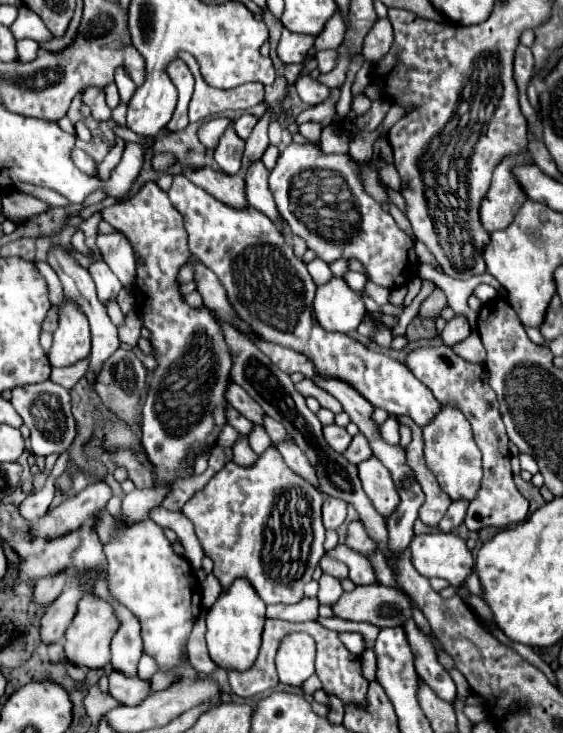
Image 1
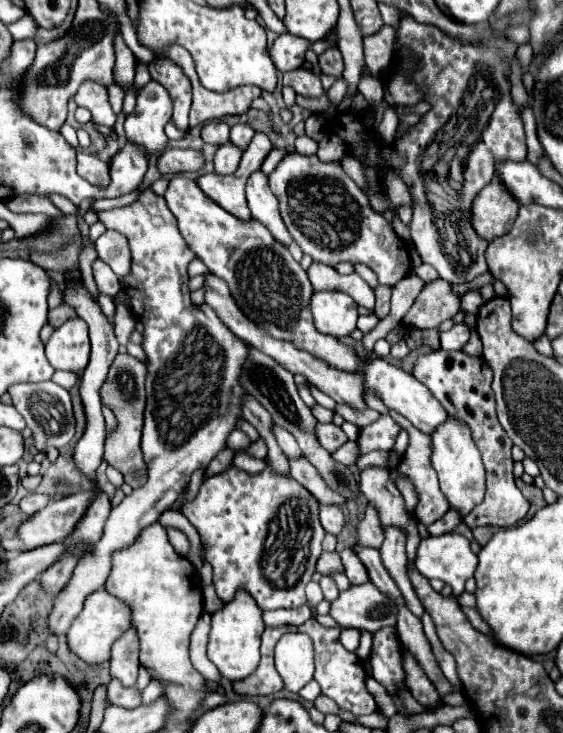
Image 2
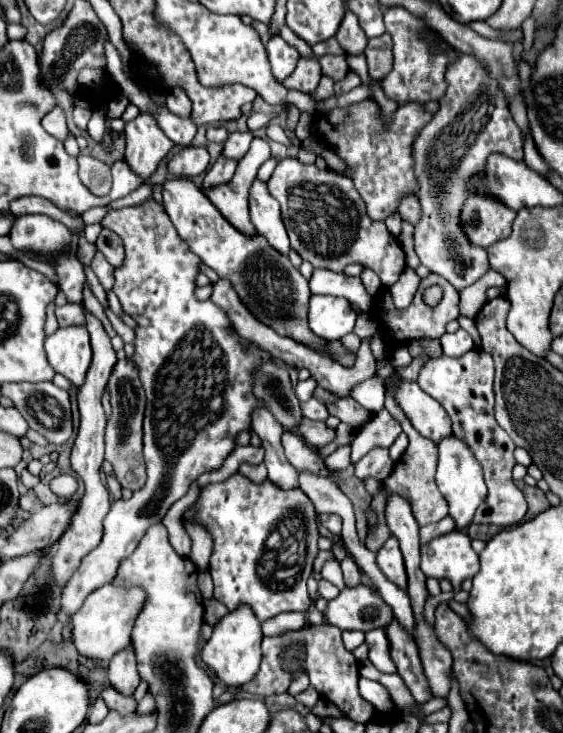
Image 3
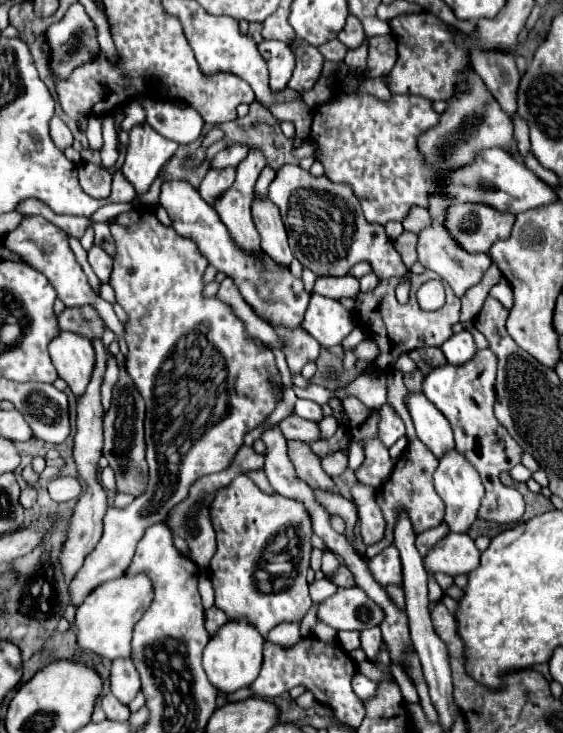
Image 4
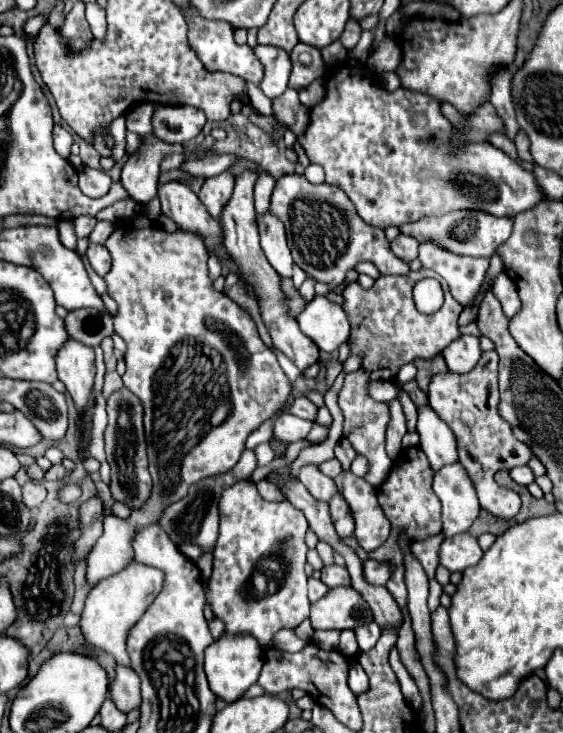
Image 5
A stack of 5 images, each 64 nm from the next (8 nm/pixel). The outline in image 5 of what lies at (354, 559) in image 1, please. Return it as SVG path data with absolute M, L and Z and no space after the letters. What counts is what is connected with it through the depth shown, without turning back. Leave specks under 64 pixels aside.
M338 564L324 566L320 580L322 580L328 588L334 588L334 586L350 586L350 576L348 576L346 568L344 568L344 566L338 566Z

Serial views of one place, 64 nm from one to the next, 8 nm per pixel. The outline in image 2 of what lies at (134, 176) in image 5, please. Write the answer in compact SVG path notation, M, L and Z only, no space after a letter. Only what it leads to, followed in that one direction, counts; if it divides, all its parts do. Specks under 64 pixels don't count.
M152 80L142 88L134 114L124 122L130 144L144 148L144 156L160 156L168 144L164 126L170 120L170 96L162 84Z

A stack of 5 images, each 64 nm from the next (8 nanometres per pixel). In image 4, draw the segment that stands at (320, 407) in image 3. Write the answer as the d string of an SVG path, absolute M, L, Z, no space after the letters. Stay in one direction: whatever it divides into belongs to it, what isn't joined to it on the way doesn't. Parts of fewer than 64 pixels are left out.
M296 400L294 414L298 414L300 418L306 418L306 420L312 420L312 422L322 420L322 408L312 400Z

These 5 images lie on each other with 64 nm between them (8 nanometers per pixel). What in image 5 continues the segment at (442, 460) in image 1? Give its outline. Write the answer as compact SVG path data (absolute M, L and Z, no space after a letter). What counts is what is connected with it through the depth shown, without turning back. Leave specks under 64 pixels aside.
M450 464L434 476L434 492L442 504L442 532L454 536L466 532L478 518L480 504L462 464Z

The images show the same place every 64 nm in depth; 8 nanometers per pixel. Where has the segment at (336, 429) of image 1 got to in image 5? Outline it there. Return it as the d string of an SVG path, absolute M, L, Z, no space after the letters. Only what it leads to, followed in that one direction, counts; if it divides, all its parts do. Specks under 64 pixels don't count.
M286 412L274 418L274 436L284 442L300 442L310 432L310 428L312 428L310 420L302 420Z

